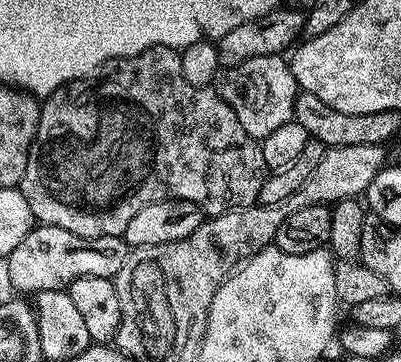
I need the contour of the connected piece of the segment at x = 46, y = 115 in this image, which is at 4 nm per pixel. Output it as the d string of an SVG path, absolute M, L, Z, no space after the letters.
M156 45L147 51L135 54L134 57L120 57L111 62L112 68L117 69L112 71L111 77L115 81L115 88L113 88L114 105L102 105L99 100L89 99L89 101L57 101L58 99L45 99L40 102L39 109L39 127L37 128L37 140L35 142L35 173L37 169L37 201L35 197L35 221L37 225L54 225L55 227L63 227L63 231L71 231L80 237L120 237L127 231L127 223L131 223L131 218L139 212L143 207L147 207L147 203L159 203L163 199L167 199L165 193L173 193L173 141L177 141L177 195L175 199L187 199L187 203L195 203L201 208L202 214L209 217L218 217L232 209L242 209L248 205L258 204L257 196L263 187L267 176L267 170L263 163L263 151L261 150L258 138L247 135L247 131L243 131L243 127L239 123L239 119L235 119L235 111L229 106L224 96L220 92L217 93L213 87L192 86L187 81L186 76L183 75L183 63L181 62L181 54L176 49L171 47L163 47Z

